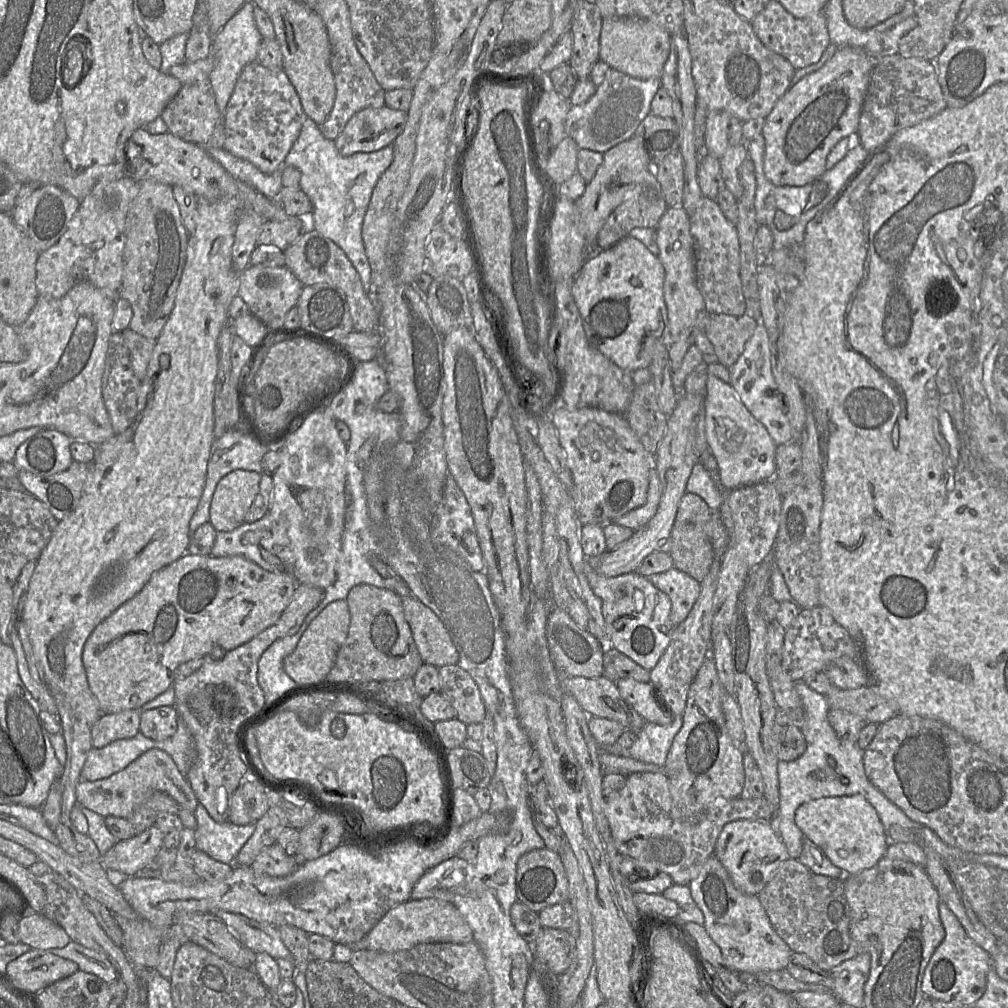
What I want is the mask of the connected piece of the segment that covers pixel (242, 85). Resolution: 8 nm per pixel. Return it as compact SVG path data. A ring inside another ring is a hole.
M257 61L244 66L224 114L224 148L271 174L285 161L306 118L299 96L284 70L270 70Z

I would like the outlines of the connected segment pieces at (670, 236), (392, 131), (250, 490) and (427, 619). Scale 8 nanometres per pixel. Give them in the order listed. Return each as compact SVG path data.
M682 206L668 207L656 227L658 258L661 261L665 278L663 295L671 339L677 339L680 333L691 326L698 314L705 309L705 302L696 284L695 257L693 239L690 233L689 215Z
M387 107L355 113L334 143L343 156L378 151L394 142L404 129L407 113Z
M243 469L226 474L214 490L209 522L217 532L233 531L244 523L258 491L261 474Z
M414 596L401 597L404 617L423 663L437 668L458 662L458 652L442 621Z

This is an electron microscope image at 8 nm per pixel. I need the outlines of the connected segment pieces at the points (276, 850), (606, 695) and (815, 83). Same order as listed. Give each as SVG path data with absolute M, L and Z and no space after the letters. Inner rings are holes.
M277 843L263 849L252 863L251 868L260 875L283 877L292 873L297 867L293 857L286 854Z
M558 672L563 693L571 694L589 716L617 721L625 730L639 732L647 723L619 694L614 681L603 675L597 678L571 677Z
M839 46L817 71L791 85L765 118L761 135L765 140L764 174L776 186L804 186L822 175L831 149L845 137L857 134L859 117L875 58L863 49Z

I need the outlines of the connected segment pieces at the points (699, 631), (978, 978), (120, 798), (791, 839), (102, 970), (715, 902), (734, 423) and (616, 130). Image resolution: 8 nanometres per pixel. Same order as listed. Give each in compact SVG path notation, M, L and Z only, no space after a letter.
M714 559L709 568L708 574L701 582L700 594L695 604L693 605L691 611L689 612L686 619L674 628L674 631L671 635L671 639L666 650L660 657L656 666L652 670L650 670L649 682L654 687L655 698L657 699L657 700L655 699L655 702L657 703L658 701L659 708L661 709L662 707L662 710L665 713L668 713L676 717L682 717L686 707L689 688L699 668L701 667L703 661L706 658L706 651L712 645L711 628L713 620L713 597L717 587L720 569L721 569L721 560Z
M939 901L939 912L945 937L930 958L921 989L925 998L932 1001L972 1007L986 990L987 974L992 969L992 956L968 936L958 918L944 902Z
M151 749L133 761L125 769L108 778L97 781L81 781L76 788L77 803L97 814L128 818L146 799L156 792L164 792L180 807L193 812L199 801L187 779L177 768L169 754L160 749Z
M803 680L796 681L795 689L801 698L804 709L803 718L799 722L799 729L806 741L806 750L796 760L779 760L777 772L780 803L774 817L771 819L787 848L790 858L798 858L803 849L802 840L804 835L795 824L795 813L800 805L824 797L855 794L863 796L876 810L884 828L887 846L899 842L916 843L921 837L926 846L931 847L941 856L944 864L946 864L946 860L953 860L957 856L977 856L947 845L935 832L911 821L895 804L887 799L869 781L865 774L863 763L865 750L861 749L856 742L840 740L832 728L828 720L830 707L826 696L811 689Z
M72 940L63 948L52 948L49 951L59 957L74 961L80 971L94 974L108 984L112 983L118 975L114 964L103 953Z
M714 854L707 858L689 887L693 900L703 912L703 926L719 946L727 969L756 974L787 967L793 951L774 930L758 896L747 895L737 889Z
M709 374L705 389L705 431L708 449L719 468L719 481L727 489L737 488L775 477L777 445L766 427L758 421L738 397L730 383Z
M610 68L594 95L585 103L571 105L565 120L566 135L570 136L580 149L589 149L604 154L616 145L634 136L636 129L650 113L653 97L660 88L660 78L637 79L626 75L614 68Z

